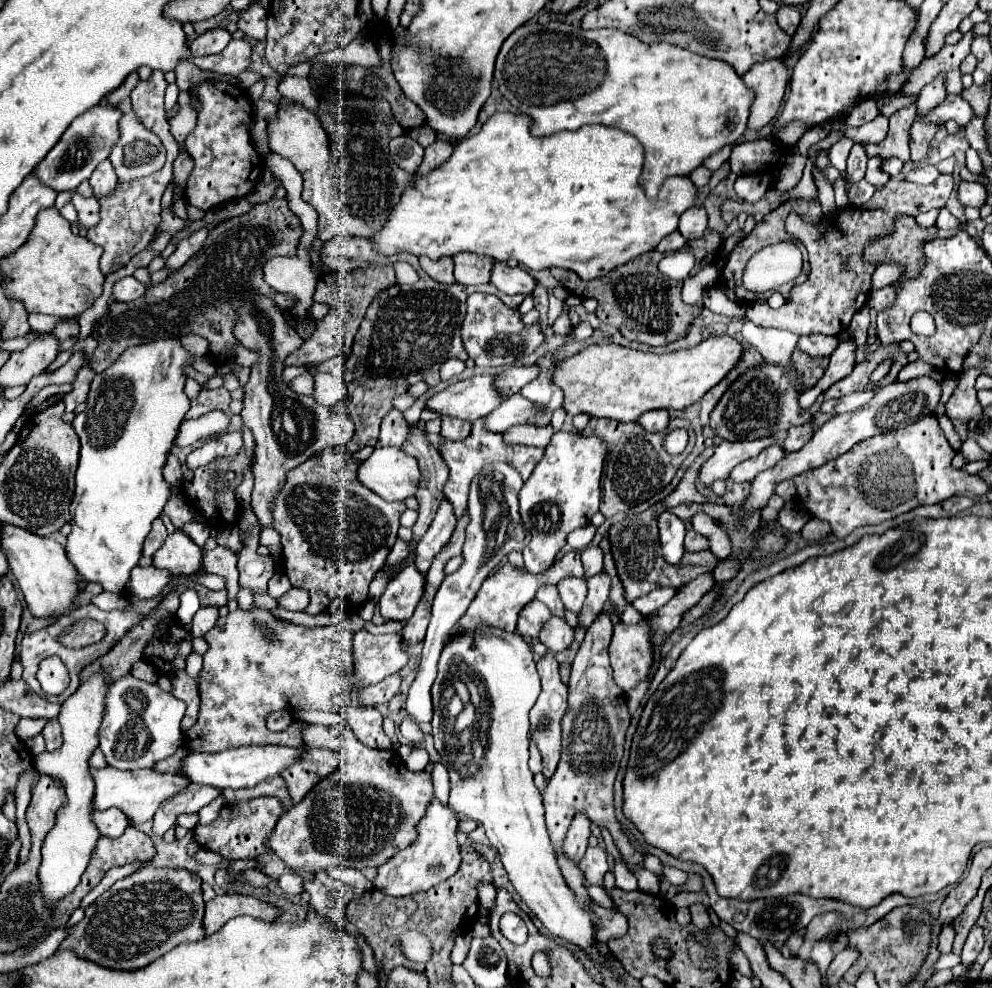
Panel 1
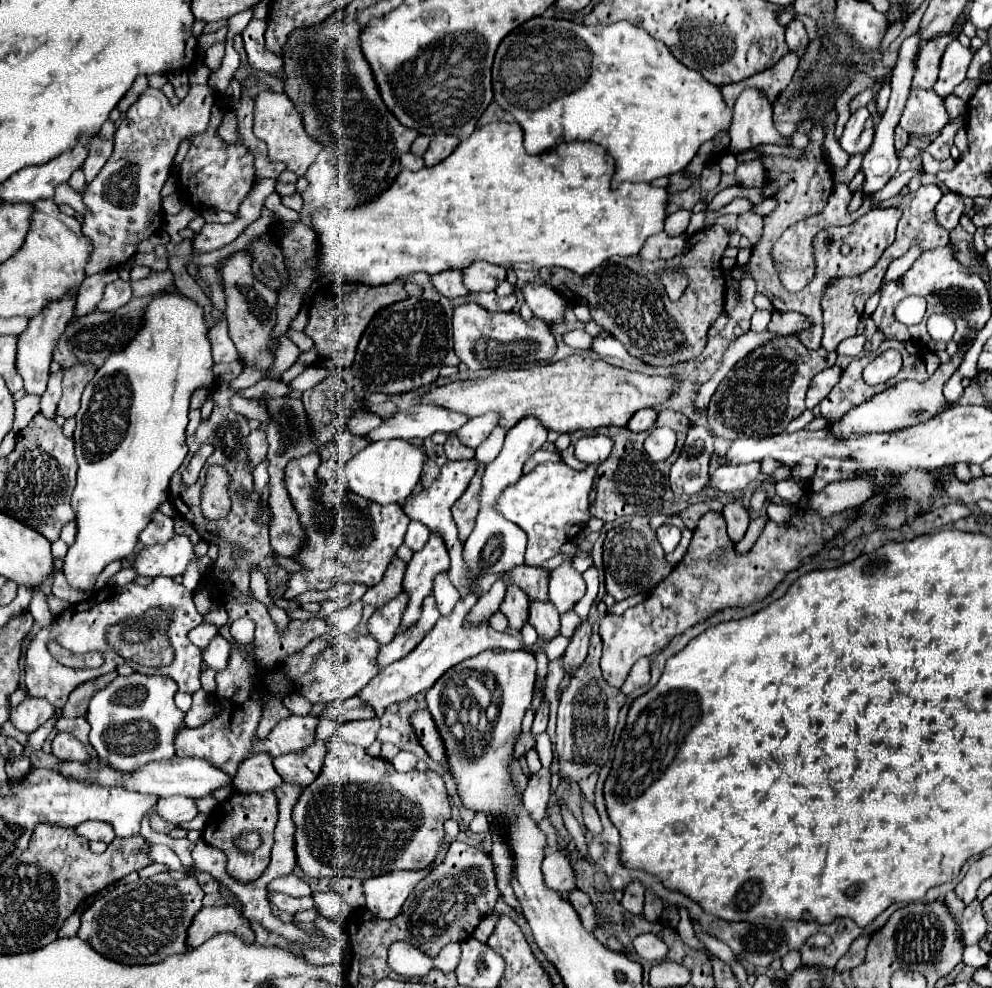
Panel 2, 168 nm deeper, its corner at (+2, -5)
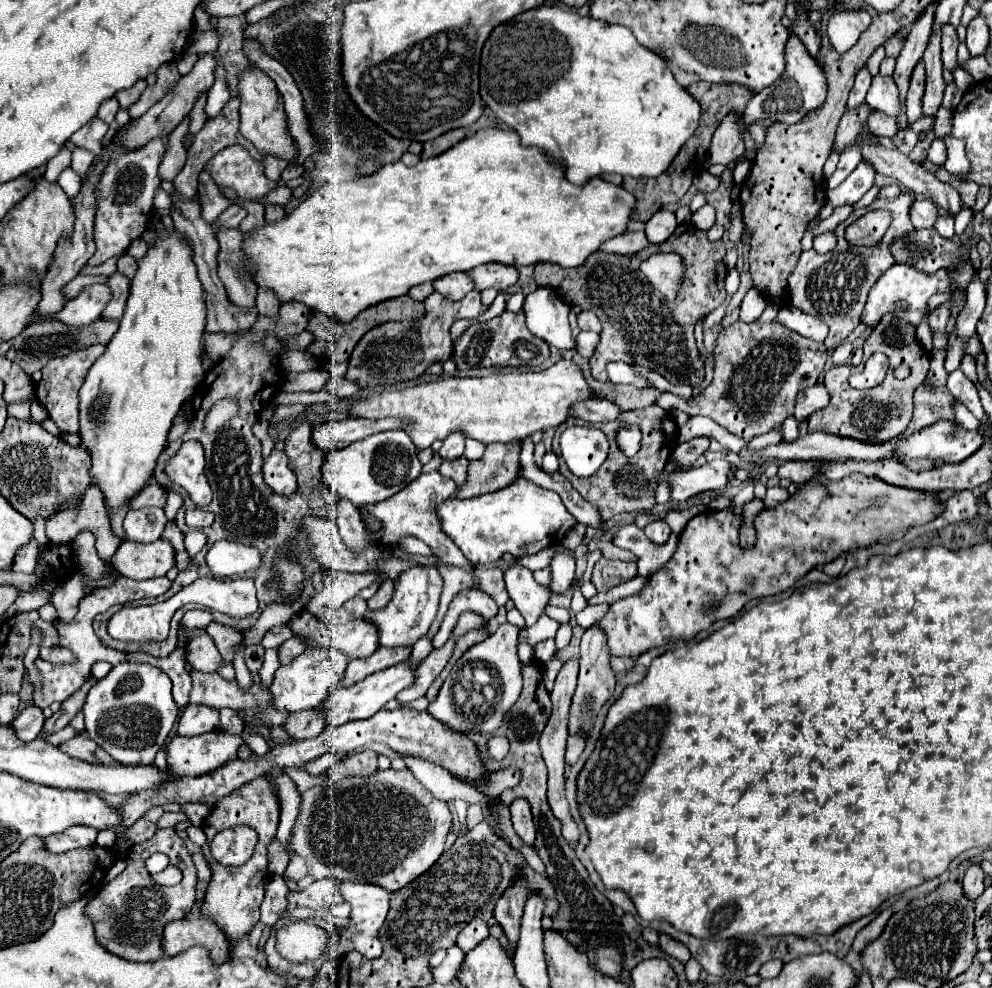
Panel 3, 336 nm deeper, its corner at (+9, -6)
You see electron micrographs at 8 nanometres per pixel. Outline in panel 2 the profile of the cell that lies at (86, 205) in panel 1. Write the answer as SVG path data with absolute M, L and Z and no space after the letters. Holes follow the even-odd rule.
M63 183L63 185L59 185L57 189L55 189L55 197L53 197L57 203L69 203L77 213L81 213L81 215L85 215L85 207L83 207L83 201L81 201L81 193L77 193L77 191L73 191L67 183Z

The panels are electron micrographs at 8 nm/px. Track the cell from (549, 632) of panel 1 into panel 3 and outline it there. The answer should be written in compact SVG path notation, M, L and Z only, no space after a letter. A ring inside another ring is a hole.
M512 564L504 572L504 582L514 606L524 616L526 626L536 624L538 618L544 614L546 606L550 604L550 590L538 584L532 578L532 572L520 564Z

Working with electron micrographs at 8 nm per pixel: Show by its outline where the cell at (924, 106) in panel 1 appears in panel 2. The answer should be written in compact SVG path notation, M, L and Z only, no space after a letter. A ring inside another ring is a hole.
M953 39L947 49L945 55L941 59L941 71L939 71L939 79L933 87L933 91L937 95L951 95L953 89L965 81L965 73L971 65L971 49L963 47L959 43L959 39Z

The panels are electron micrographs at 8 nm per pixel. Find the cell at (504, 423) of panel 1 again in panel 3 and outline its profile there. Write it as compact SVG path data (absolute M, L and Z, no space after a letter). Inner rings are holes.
M454 432L450 434L446 440L444 440L444 446L440 448L440 456L446 458L446 460L452 460L452 458L460 458L462 452L464 452L464 440L466 436L462 436L462 432Z

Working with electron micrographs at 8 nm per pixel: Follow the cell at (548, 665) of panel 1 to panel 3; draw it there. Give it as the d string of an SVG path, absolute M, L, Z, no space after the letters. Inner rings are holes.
M518 798L510 804L510 812L512 812L512 824L516 834L526 842L526 844L534 844L534 822L532 822L532 812L530 812L530 804L526 804L526 800Z

